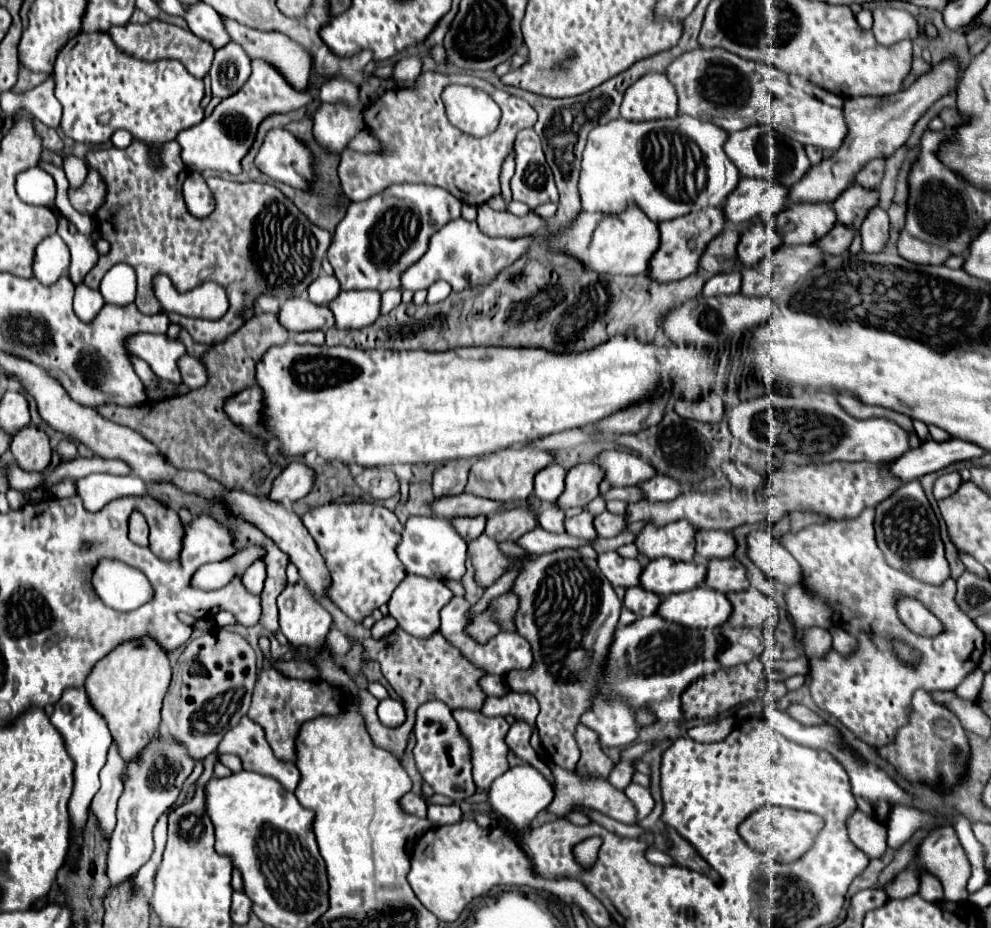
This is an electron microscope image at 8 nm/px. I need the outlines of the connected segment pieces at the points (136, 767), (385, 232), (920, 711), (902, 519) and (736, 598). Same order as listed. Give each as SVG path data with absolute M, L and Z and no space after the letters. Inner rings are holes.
M159 736L159 740L155 740L143 752L141 764L129 764L125 790L117 806L117 826L109 840L107 852L105 874L111 882L111 890L129 880L129 876L133 876L133 872L137 872L149 860L153 852L153 824L159 814L177 800L183 780L191 774L191 770L193 760L189 760L189 756L181 756L181 746L175 746L169 736Z
M393 184L385 188L381 194L367 198L365 202L351 202L345 218L335 228L331 246L327 250L327 258L343 290L377 290L377 292L385 292L391 288L399 290L401 274L427 252L429 236L437 228L459 216L461 216L461 202L445 188L429 184Z
M915 690L913 694L913 714L911 722L905 724L895 740L879 748L881 756L889 760L907 780L923 780L927 784L957 784L959 774L965 770L965 760L969 758L969 744L965 730L945 704L935 702L927 690Z
M919 480L897 488L893 496L879 502L875 510L875 538L889 566L927 584L941 584L949 578L949 564L945 560L939 524Z
M743 590L743 592L731 592L727 594L731 600L731 616L729 624L739 628L759 628L769 616L769 598L761 594L759 590Z

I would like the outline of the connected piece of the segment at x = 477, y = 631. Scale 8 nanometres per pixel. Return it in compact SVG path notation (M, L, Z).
M485 612L477 614L477 618L473 620L473 624L467 628L467 632L479 640L479 642L485 642L487 638L495 636L497 634L497 624L493 624L493 620L489 620L489 616L485 616Z

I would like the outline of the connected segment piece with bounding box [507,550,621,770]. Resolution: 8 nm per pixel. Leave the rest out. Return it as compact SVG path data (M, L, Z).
M555 550L525 562L513 584L513 592L521 594L521 610L517 610L517 632L531 644L535 660L527 670L509 672L507 684L513 692L527 692L537 698L541 706L537 716L541 744L545 746L553 764L565 770L573 770L580 758L580 750L575 742L575 728L581 714L589 706L589 696L593 696L593 676L597 676L601 660L605 660L609 636L613 636L621 614L621 600L609 586L609 580L603 576L603 572L597 568L597 562L581 556L575 550Z

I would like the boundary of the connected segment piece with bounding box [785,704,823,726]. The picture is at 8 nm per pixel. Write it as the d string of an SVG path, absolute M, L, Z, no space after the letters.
M791 704L787 710L785 710L789 716L793 716L797 722L805 724L805 726L811 726L811 724L821 724L823 718L817 716L813 710L805 708L805 706L799 706L799 704Z

